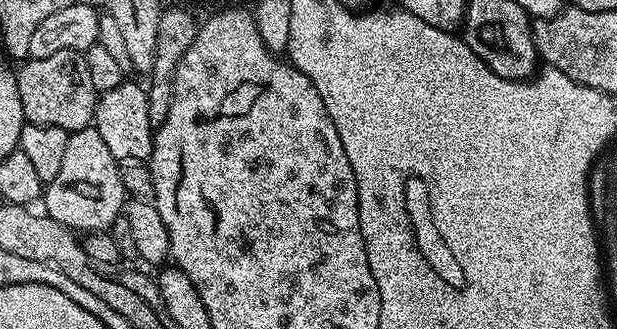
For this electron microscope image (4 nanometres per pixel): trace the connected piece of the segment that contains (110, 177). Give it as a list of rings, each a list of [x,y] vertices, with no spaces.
[[[95,127],[68,134],[62,168],[52,181],[47,182],[42,193],[43,212],[73,231],[111,230],[126,205],[120,170],[121,166],[114,155],[110,155],[106,142],[102,140],[102,135],[98,135]]]

